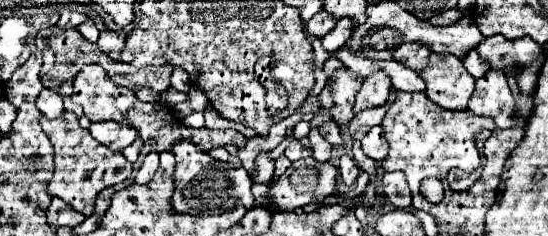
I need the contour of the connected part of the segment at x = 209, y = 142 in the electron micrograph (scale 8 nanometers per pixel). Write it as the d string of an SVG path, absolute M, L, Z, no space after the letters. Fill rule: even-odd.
M87 65L87 67L83 67L83 71L79 71L79 75L73 81L73 101L83 107L85 117L91 123L93 121L115 121L115 123L123 123L127 127L135 127L139 131L139 137L145 143L145 152L147 151L147 153L171 151L173 145L181 139L195 143L205 153L209 153L215 147L223 147L223 145L235 145L241 149L241 147L245 147L245 141L247 141L237 131L213 131L213 129L205 129L205 127L203 129L185 127L161 103L141 103L131 89L117 87L111 79L107 79L107 73L99 65Z

